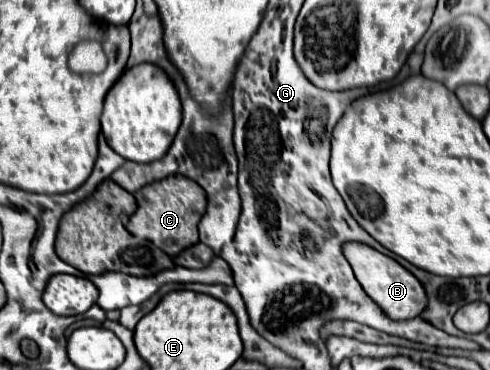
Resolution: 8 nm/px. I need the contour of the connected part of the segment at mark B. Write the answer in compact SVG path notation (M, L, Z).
M345 242L343 244L343 254L345 254L347 262L351 264L359 284L363 286L363 290L369 294L369 298L373 302L379 304L379 308L391 320L415 318L427 306L427 296L425 296L425 290L423 290L421 282L409 270L405 270L397 260L393 260L391 256L381 254L381 252L373 250L371 246L363 244L363 242Z

